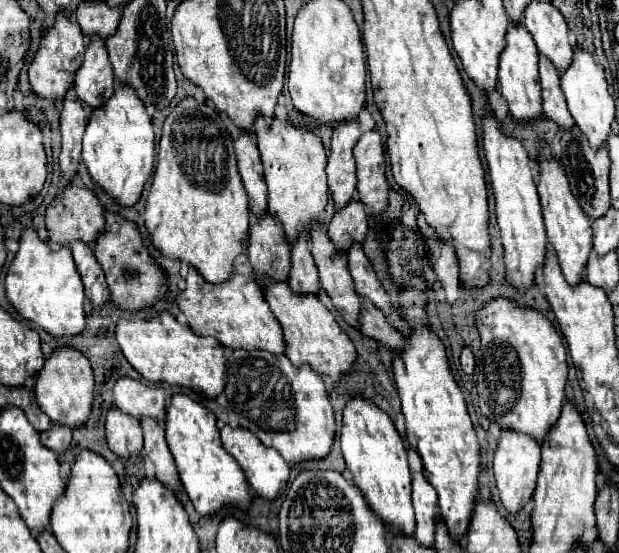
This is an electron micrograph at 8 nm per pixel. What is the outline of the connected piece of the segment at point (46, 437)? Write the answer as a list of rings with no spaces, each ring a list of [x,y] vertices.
[[[53,425],[49,431],[41,433],[41,443],[55,453],[65,453],[71,445],[71,429],[61,425]]]

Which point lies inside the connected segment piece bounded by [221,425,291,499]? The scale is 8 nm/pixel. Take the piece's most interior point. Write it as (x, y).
(265, 469)

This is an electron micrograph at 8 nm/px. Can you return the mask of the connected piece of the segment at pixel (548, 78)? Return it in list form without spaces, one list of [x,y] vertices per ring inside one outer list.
[[[539,57],[539,73],[543,85],[543,109],[549,119],[553,119],[563,131],[571,131],[575,127],[573,117],[569,115],[565,95],[559,85],[559,75],[553,71],[551,63],[545,57]]]

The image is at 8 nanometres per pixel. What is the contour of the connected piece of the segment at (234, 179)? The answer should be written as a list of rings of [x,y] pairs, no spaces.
[[[185,97],[173,115],[165,119],[153,185],[145,205],[145,227],[153,251],[195,267],[207,283],[225,283],[235,271],[235,257],[245,253],[243,243],[249,239],[249,205],[237,169],[233,139],[213,105],[199,105],[193,97]]]

